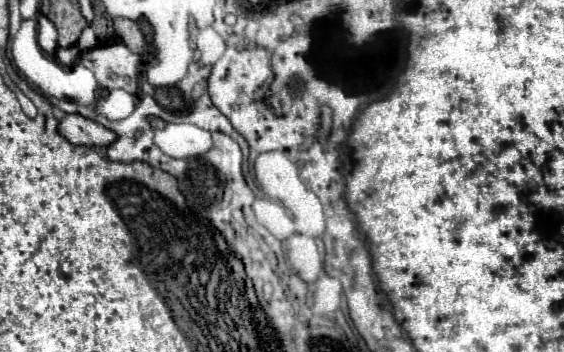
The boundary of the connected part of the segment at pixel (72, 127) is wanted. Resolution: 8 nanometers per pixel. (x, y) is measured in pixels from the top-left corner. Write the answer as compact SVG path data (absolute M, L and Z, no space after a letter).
M66 115L60 125L58 131L72 143L72 145L86 145L86 147L100 147L106 149L108 145L112 145L116 141L116 133L102 127L100 123L86 119L82 115Z

